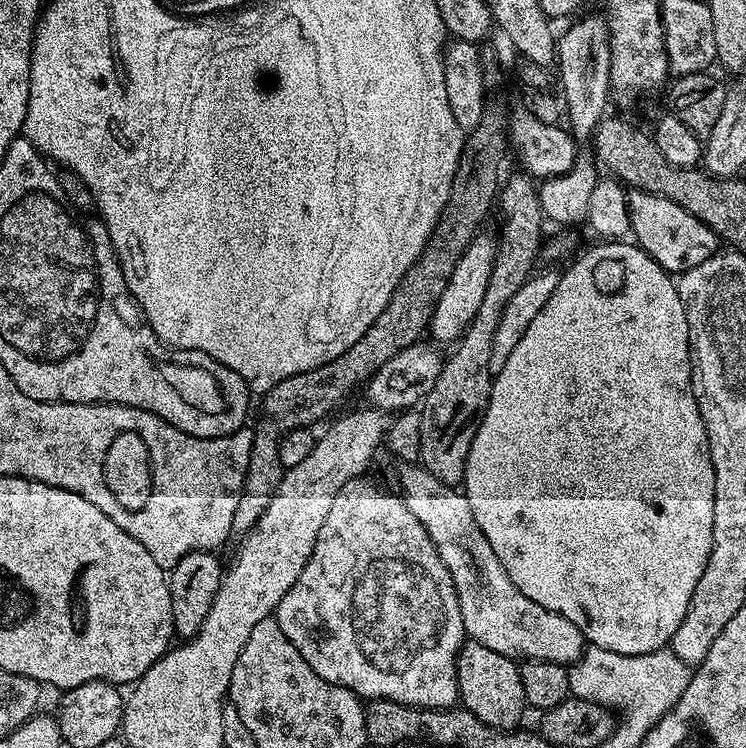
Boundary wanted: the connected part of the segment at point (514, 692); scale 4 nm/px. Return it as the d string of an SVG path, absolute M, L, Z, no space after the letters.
M468 640L456 655L456 685L460 691L459 703L478 722L502 732L510 732L521 727L520 719L526 713L520 664L508 656L482 646L476 640Z

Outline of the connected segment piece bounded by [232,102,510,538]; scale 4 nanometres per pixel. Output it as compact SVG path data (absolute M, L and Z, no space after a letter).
M492 102L485 103L482 114L478 118L478 126L474 126L474 130L470 130L463 137L464 149L461 150L460 156L455 157L456 172L452 176L452 185L446 194L440 218L436 221L435 232L432 233L428 245L425 246L424 253L412 263L408 273L401 278L400 285L393 290L388 305L376 315L372 324L364 328L362 338L353 340L352 345L345 348L342 354L317 363L314 370L304 370L302 374L294 374L275 384L269 392L263 393L264 405L260 408L260 421L252 428L250 462L246 462L246 478L238 498L238 510L234 510L233 537L247 536L248 531L258 522L258 518L262 518L266 506L270 506L270 498L274 498L286 471L282 466L282 458L278 458L278 446L284 435L295 428L312 428L327 412L333 411L332 413L335 413L336 406L358 384L365 385L375 372L382 370L382 366L386 366L386 362L390 362L390 358L394 358L394 354L398 354L398 350L406 350L406 346L417 343L423 337L420 335L423 332L425 335L429 331L432 315L436 309L436 300L442 298L442 290L446 290L446 282L450 278L458 258L462 258L472 237L481 231L480 223L487 218L491 208L493 211L494 201L502 187L500 167L504 164L504 151L507 153L510 148L508 142L509 115L509 109L504 109L502 105L492 104Z

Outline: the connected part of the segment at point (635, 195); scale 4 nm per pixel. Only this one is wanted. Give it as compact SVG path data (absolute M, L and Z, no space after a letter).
M632 190L628 192L628 209L635 243L669 274L679 274L694 266L702 266L702 262L706 262L706 258L710 258L721 247L722 241L714 229L694 218L694 214L682 210L678 202L670 202L670 198Z

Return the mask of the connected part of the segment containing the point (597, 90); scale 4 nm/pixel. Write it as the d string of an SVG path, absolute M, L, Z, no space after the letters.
M579 17L563 35L559 35L556 48L556 71L560 74L562 102L568 131L578 144L591 141L597 126L604 119L610 100L609 82L609 38L608 24L605 17Z

